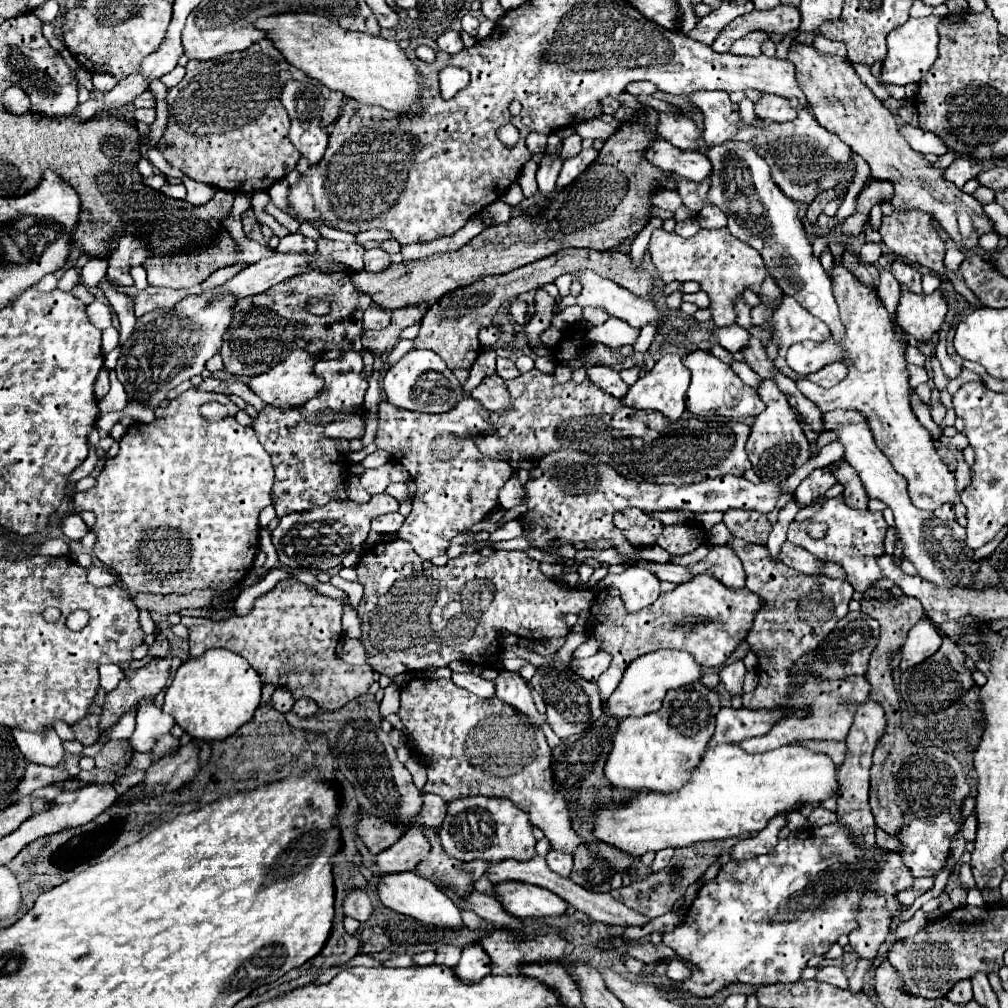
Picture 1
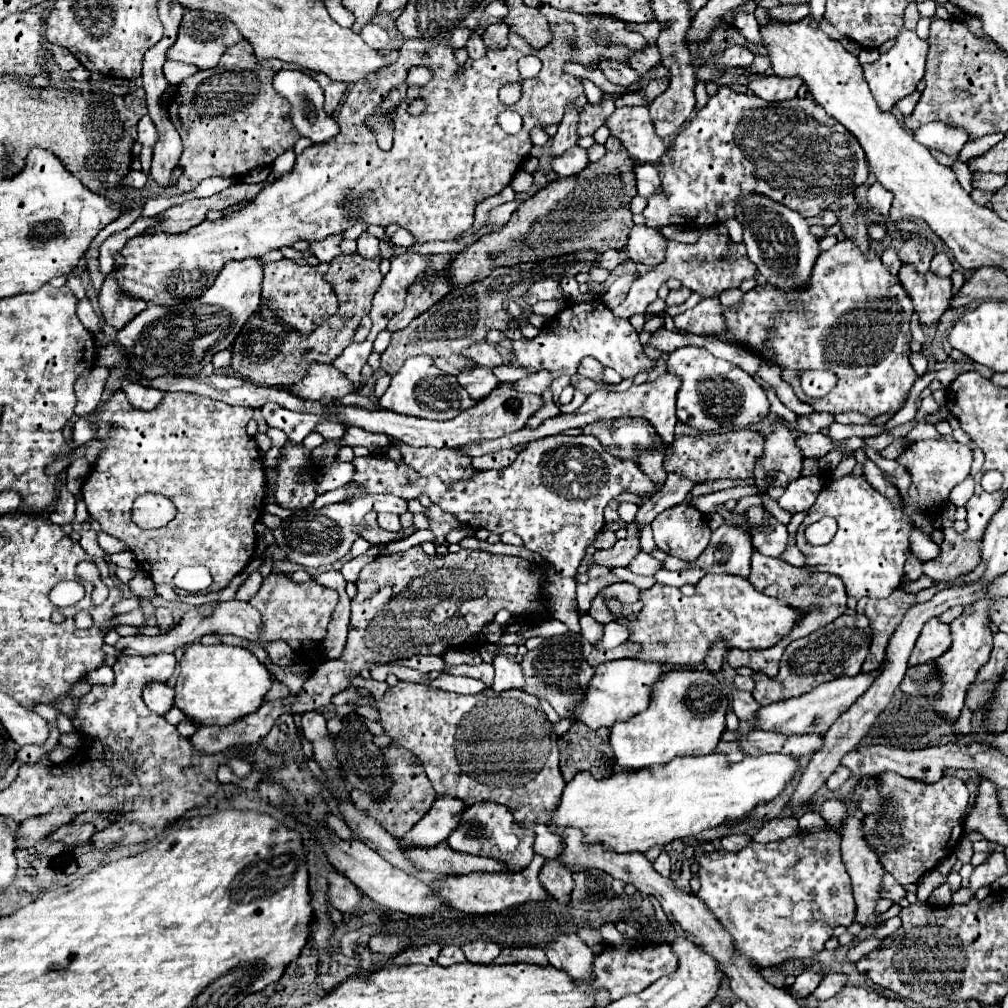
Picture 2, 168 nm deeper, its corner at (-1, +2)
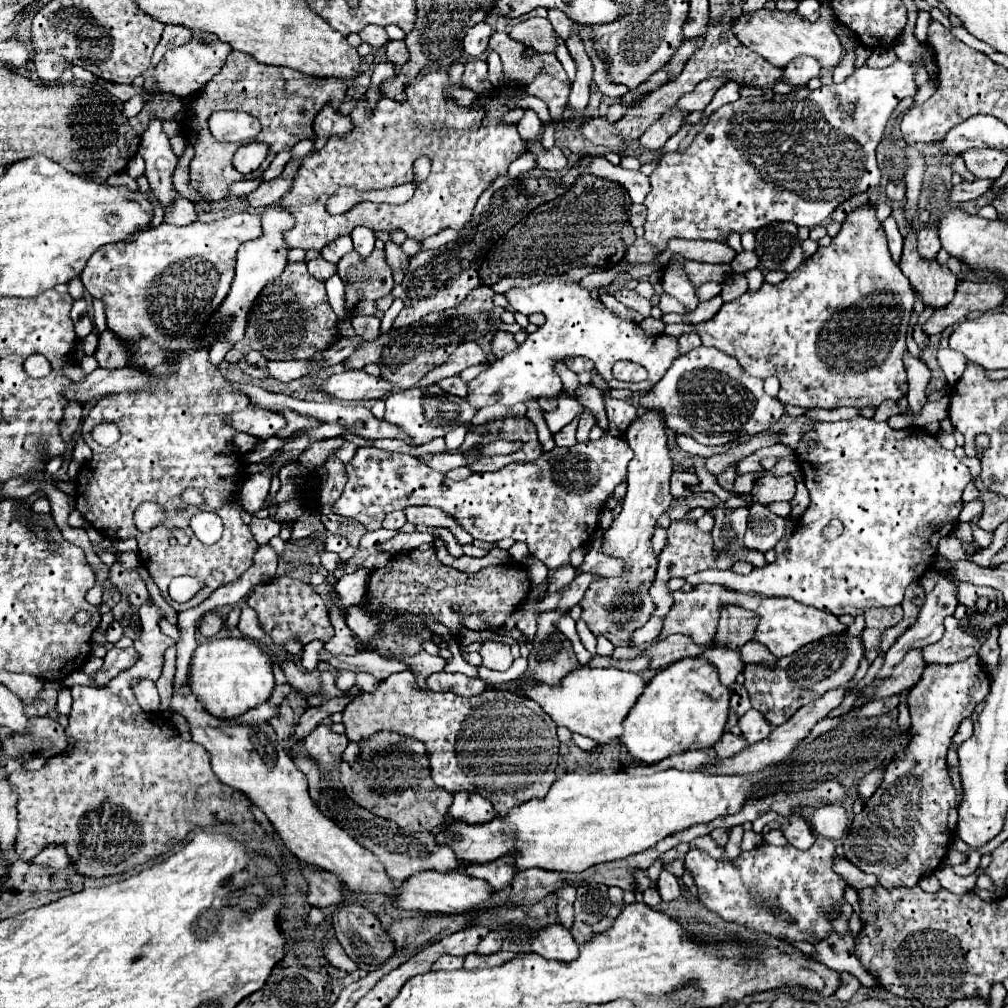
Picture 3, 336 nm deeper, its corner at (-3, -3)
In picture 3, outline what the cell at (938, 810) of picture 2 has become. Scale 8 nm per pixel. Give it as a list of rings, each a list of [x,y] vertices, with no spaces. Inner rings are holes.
[[[971,655],[965,661],[953,665],[927,665],[921,681],[909,691],[907,703],[911,713],[913,739],[909,747],[905,747],[905,751],[901,751],[887,765],[877,791],[871,795],[871,799],[867,799],[863,811],[855,815],[851,831],[843,839],[847,859],[861,871],[877,875],[883,887],[887,889],[913,887],[923,875],[931,875],[945,861],[951,845],[951,831],[947,825],[947,817],[949,811],[959,809],[961,803],[947,773],[945,755],[949,745],[953,743],[953,735],[957,733],[959,723],[975,711],[977,703],[983,701],[987,693],[989,693],[989,675],[979,655]]]

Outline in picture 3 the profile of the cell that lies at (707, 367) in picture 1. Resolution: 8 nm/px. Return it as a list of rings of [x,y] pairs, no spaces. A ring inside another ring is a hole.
[[[697,347],[673,361],[673,365],[667,369],[663,379],[645,395],[641,397],[641,405],[645,409],[657,409],[663,411],[665,425],[673,429],[675,433],[689,435],[695,441],[703,445],[727,445],[737,441],[745,435],[755,435],[767,431],[773,423],[779,421],[779,417],[785,413],[779,399],[769,397],[763,391],[763,379],[757,379],[749,375],[737,359],[713,349],[713,347]]]

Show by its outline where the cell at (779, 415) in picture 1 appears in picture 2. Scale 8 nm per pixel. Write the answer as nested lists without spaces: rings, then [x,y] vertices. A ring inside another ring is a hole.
[[[781,422],[773,424],[775,430],[765,438],[765,452],[755,466],[755,484],[759,488],[783,486],[787,488],[801,476],[801,450],[795,446],[793,434]]]

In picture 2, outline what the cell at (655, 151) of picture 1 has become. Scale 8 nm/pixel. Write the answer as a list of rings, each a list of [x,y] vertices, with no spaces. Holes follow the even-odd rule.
[[[645,106],[615,108],[615,112],[605,120],[605,126],[637,162],[653,164],[667,152],[667,146],[653,130],[653,122]]]

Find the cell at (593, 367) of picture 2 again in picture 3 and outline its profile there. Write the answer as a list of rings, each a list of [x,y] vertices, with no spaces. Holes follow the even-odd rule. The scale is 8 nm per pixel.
[[[577,357],[577,359],[567,359],[565,365],[575,371],[575,373],[583,373],[583,371],[593,371],[593,363],[585,357]]]

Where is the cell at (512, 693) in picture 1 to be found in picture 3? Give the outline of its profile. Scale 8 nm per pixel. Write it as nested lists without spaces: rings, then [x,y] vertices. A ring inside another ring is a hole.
[[[485,641],[481,647],[481,657],[483,657],[483,665],[487,669],[497,669],[497,671],[505,671],[511,667],[513,663],[513,655],[509,645],[505,643],[497,643],[497,641]]]

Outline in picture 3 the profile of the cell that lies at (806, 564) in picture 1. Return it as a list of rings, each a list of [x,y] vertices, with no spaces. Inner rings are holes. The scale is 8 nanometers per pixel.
[[[753,503],[749,507],[749,525],[745,533],[747,549],[755,549],[761,553],[771,551],[785,535],[785,521],[785,517],[771,513],[765,505]]]

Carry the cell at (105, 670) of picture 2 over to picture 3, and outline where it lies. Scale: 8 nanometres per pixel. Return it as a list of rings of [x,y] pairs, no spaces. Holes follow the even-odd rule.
[[[77,671],[77,673],[69,675],[69,679],[65,679],[63,683],[65,683],[67,687],[73,687],[73,685],[89,685],[89,687],[97,687],[95,681],[93,681],[87,673],[83,673],[83,671]]]

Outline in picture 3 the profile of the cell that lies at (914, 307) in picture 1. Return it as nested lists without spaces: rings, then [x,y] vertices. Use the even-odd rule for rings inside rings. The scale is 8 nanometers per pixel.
[[[911,231],[905,237],[903,257],[899,261],[899,267],[927,307],[931,307],[933,311],[943,309],[951,303],[955,295],[957,277],[949,269],[939,267],[937,261],[929,263],[927,259],[921,259],[917,255],[915,239],[917,239],[915,231]]]

